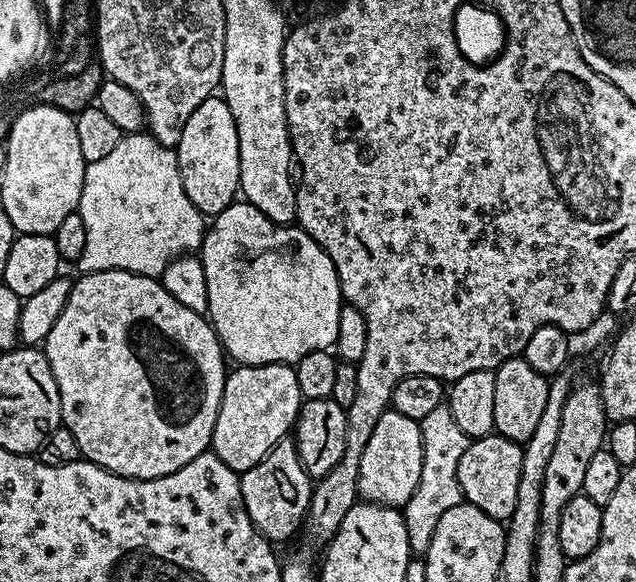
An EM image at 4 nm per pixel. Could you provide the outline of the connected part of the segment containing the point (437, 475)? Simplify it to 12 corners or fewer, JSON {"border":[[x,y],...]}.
{"border":[[446,406],[420,423],[421,482],[401,511],[412,553],[464,503],[469,437]]}

